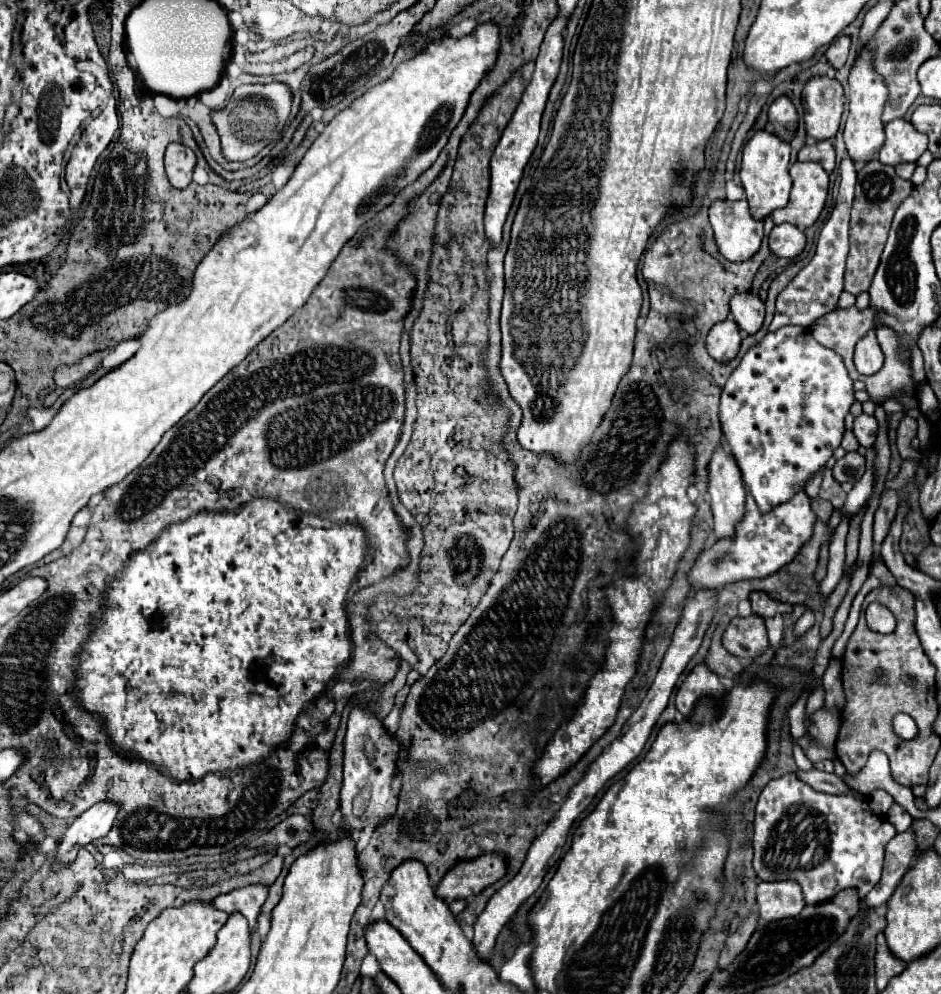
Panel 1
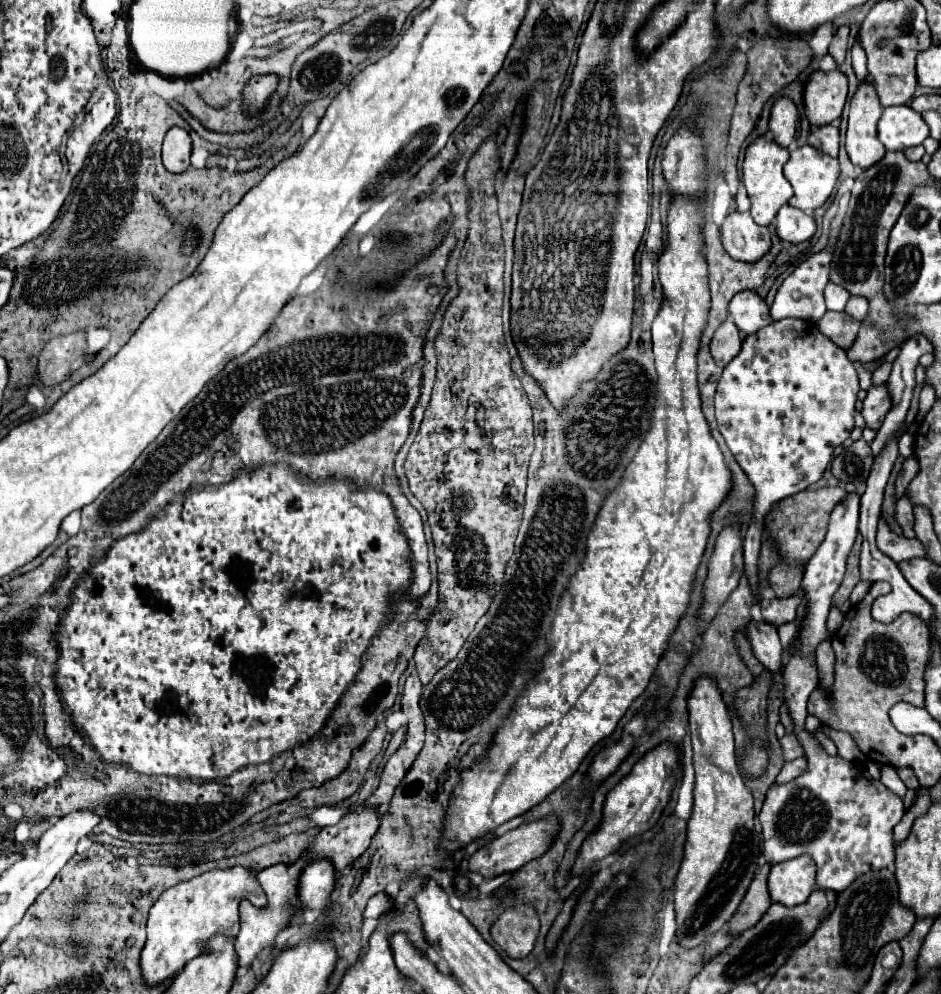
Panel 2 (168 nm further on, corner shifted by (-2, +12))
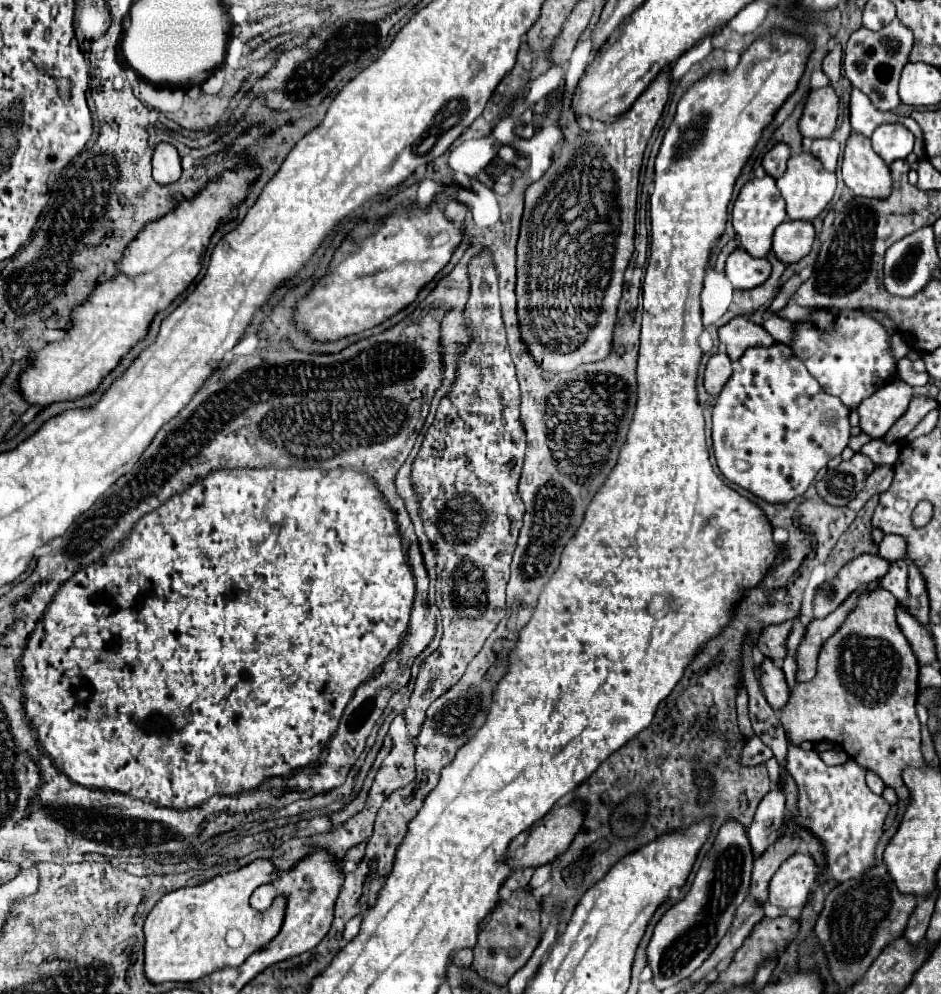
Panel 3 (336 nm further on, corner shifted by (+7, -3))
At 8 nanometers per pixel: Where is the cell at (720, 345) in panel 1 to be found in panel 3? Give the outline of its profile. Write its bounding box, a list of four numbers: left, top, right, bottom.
[704,351,732,397]

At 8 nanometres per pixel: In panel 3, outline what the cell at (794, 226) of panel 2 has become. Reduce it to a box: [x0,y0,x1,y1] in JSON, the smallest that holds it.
[772,221,814,263]

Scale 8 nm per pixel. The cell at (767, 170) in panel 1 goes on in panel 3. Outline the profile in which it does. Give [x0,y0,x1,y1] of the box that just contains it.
[732,175,786,257]

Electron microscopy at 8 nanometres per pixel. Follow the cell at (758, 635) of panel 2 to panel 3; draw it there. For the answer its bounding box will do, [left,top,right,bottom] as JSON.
[758,659,790,709]

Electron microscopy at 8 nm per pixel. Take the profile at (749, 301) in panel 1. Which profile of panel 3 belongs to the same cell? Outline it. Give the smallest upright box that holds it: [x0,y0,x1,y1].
[718,317,774,361]

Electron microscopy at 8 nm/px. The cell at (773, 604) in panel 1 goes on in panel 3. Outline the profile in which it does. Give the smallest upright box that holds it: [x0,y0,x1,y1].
[758,621,792,659]

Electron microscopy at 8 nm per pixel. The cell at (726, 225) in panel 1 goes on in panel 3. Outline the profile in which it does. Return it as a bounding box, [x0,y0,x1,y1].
[726,249,770,289]

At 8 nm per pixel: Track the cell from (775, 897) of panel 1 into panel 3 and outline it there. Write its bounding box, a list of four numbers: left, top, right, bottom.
[768,853,816,911]

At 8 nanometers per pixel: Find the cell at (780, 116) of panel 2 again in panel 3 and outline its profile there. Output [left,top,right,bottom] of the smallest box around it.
[762,141,790,179]

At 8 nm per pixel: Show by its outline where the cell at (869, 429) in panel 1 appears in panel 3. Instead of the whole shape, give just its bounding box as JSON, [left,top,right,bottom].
[858,381,912,439]

